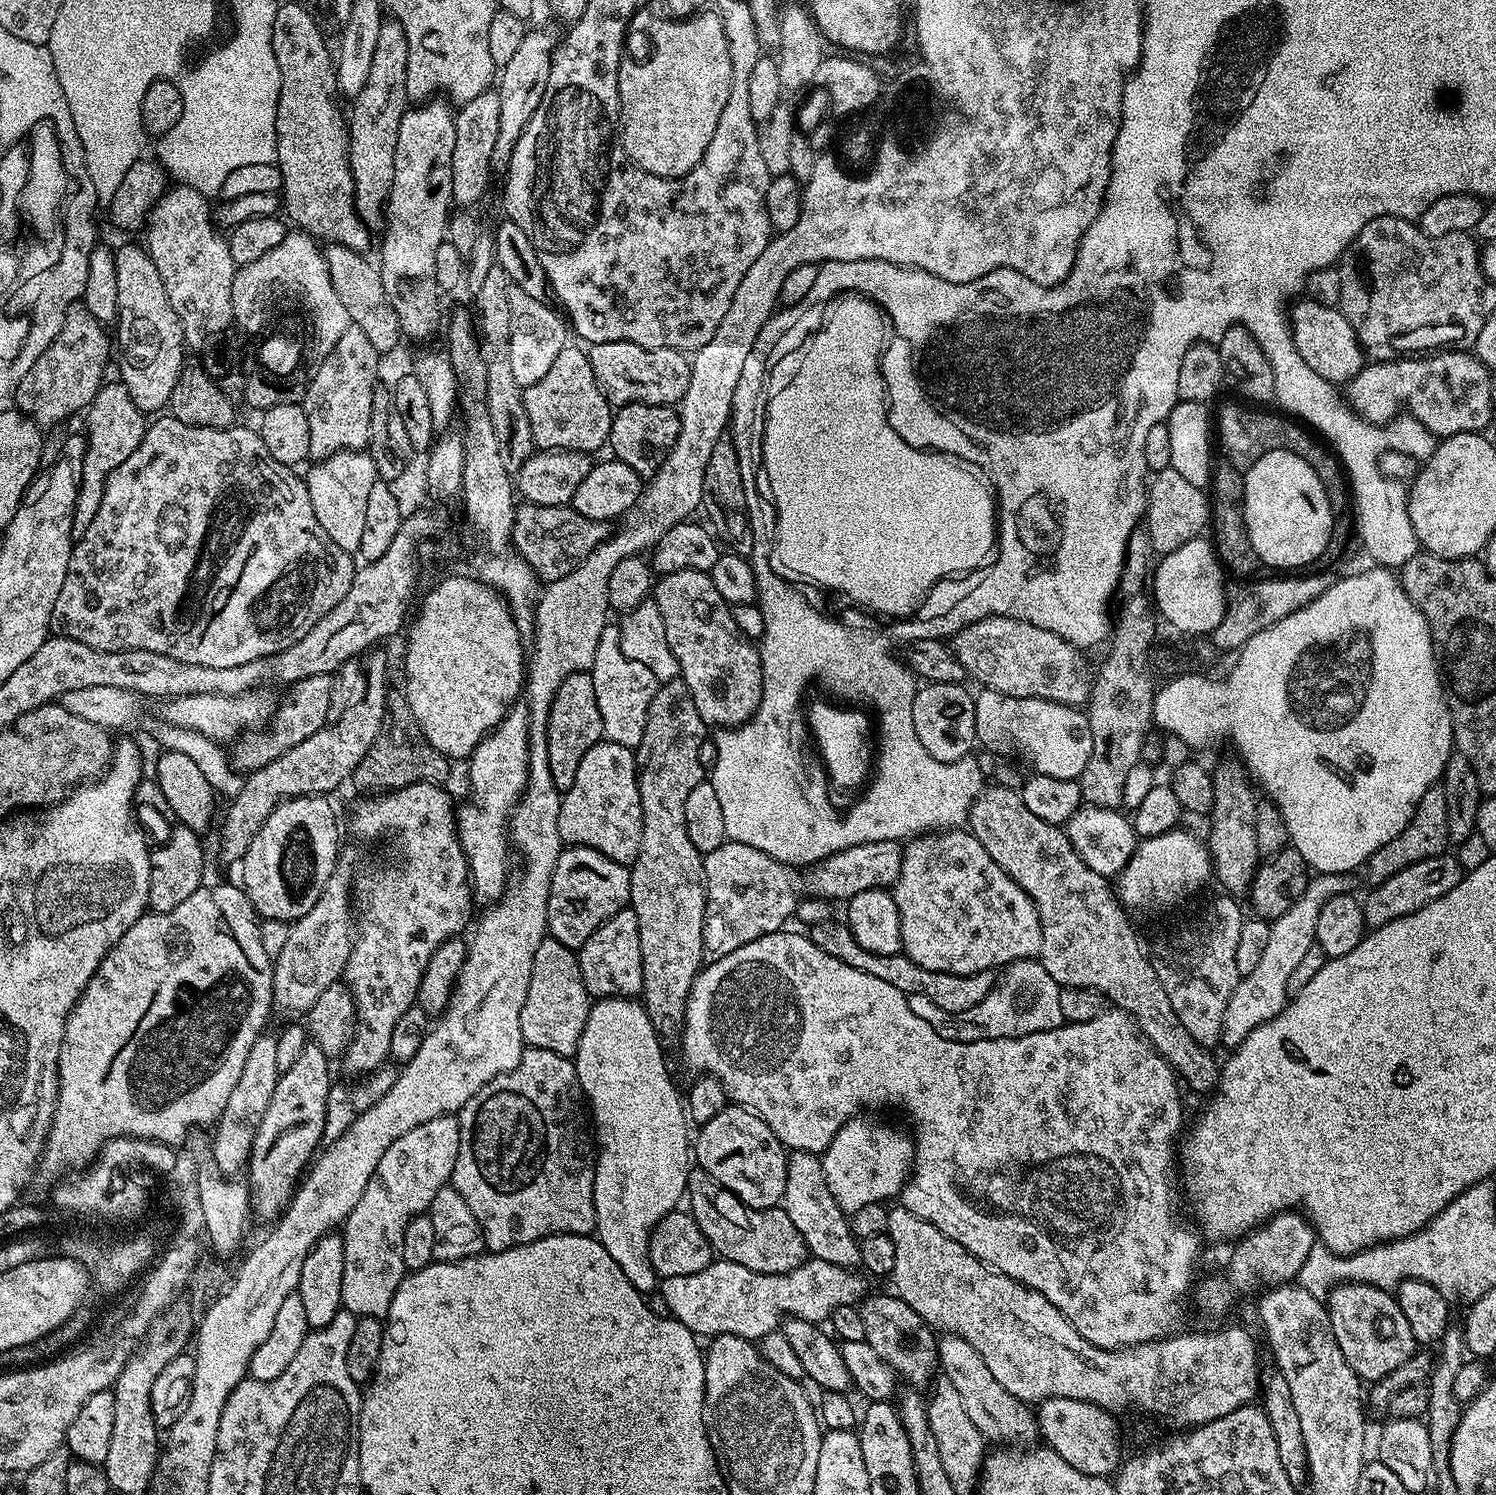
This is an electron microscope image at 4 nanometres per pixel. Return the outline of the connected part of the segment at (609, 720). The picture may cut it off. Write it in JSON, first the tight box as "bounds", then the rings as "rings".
{"bounds":[591,623,658,749],"rings":[[[619,623],[605,624],[602,638],[598,638],[591,674],[594,698],[598,698],[598,714],[602,714],[603,739],[636,749],[642,742],[642,734],[646,734],[646,718],[650,702],[654,702],[658,682],[654,674],[650,674],[650,669],[642,666],[642,662],[634,662],[634,658],[626,658],[626,654],[622,654]]]}

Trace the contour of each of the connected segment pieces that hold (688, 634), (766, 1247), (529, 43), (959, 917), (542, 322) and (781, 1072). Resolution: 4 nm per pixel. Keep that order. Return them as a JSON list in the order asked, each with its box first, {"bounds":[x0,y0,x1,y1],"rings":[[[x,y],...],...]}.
[{"bounds":[654,570,764,729],"rings":[[[678,570],[674,574],[660,576],[654,584],[654,599],[658,610],[662,610],[666,642],[670,642],[674,658],[678,658],[679,679],[690,690],[690,698],[694,698],[694,706],[698,706],[698,714],[702,714],[705,725],[716,724],[720,728],[733,729],[747,724],[758,710],[764,689],[760,650],[742,634],[742,630],[738,630],[732,617],[732,605],[718,594],[711,575],[698,570]]]},{"bounds":[686,1166,809,1274],"rings":[[[699,1166],[688,1174],[686,1208],[698,1222],[702,1234],[712,1241],[713,1249],[730,1262],[738,1262],[762,1274],[786,1274],[809,1259],[802,1234],[798,1234],[783,1207],[747,1208],[733,1192],[723,1188]]]},{"bounds":[492,24,562,173],"rings":[[[552,24],[546,25],[545,28],[529,27],[518,51],[511,56],[510,62],[506,62],[504,68],[499,69],[498,91],[502,107],[500,107],[498,138],[494,142],[494,158],[492,159],[492,167],[497,173],[507,173],[508,163],[514,154],[514,146],[522,130],[526,130],[526,122],[534,118],[534,110],[538,110],[538,102],[542,102],[542,94],[546,94],[552,55],[556,53],[556,45],[562,39],[561,33],[559,31],[556,33],[557,25]]]},{"bounds":[890,830,1042,974],"rings":[[[933,830],[909,839],[903,845],[902,870],[890,891],[898,906],[902,930],[902,952],[926,970],[946,974],[978,974],[1003,969],[1016,960],[1039,957],[1042,926],[1034,902],[986,854],[986,850],[967,830]]]},{"bounds":[506,287,570,390],"rings":[[[513,287],[510,294],[510,338],[506,345],[506,355],[514,378],[522,390],[539,382],[569,343],[570,332],[561,313],[555,307],[547,308],[546,305],[544,300],[530,298],[530,294],[518,287]]]},{"bounds":[682,930,1201,1349],"rings":[[[781,930],[774,934],[766,934],[762,938],[754,938],[754,942],[746,942],[746,946],[738,946],[738,950],[734,950],[734,954],[726,954],[726,958],[718,958],[701,967],[700,973],[696,975],[690,986],[682,1045],[684,1060],[693,1068],[693,1073],[707,1074],[718,1078],[724,1083],[729,1101],[733,1104],[746,1106],[750,1111],[760,1116],[762,1122],[766,1122],[766,1126],[770,1126],[770,1130],[774,1130],[774,1134],[783,1142],[785,1149],[792,1152],[824,1153],[830,1146],[834,1134],[838,1134],[840,1127],[861,1110],[880,1108],[883,1104],[889,1104],[892,1108],[905,1108],[909,1118],[912,1119],[913,1126],[916,1127],[916,1132],[914,1131],[914,1143],[916,1145],[914,1171],[909,1175],[908,1183],[905,1184],[902,1193],[902,1206],[906,1211],[930,1222],[938,1230],[942,1230],[942,1234],[946,1234],[946,1238],[954,1238],[954,1242],[958,1242],[970,1254],[974,1254],[979,1260],[995,1268],[997,1272],[1005,1272],[1012,1280],[1017,1280],[1019,1284],[1024,1284],[1038,1294],[1042,1294],[1051,1304],[1058,1306],[1058,1310],[1062,1310],[1062,1314],[1072,1323],[1074,1330],[1078,1330],[1078,1334],[1082,1334],[1082,1338],[1086,1338],[1086,1342],[1090,1342],[1094,1346],[1110,1349],[1132,1348],[1136,1344],[1150,1344],[1153,1341],[1177,1335],[1185,1327],[1185,1325],[1183,1326],[1184,1299],[1187,1296],[1189,1299],[1194,1288],[1194,1281],[1197,1279],[1196,1263],[1200,1260],[1201,1240],[1195,1231],[1192,1233],[1190,1229],[1184,1228],[1183,1222],[1176,1217],[1176,1192],[1172,1189],[1172,1168],[1174,1172],[1174,1165],[1178,1160],[1178,1141],[1182,1136],[1180,1127],[1184,1124],[1184,1108],[1180,1105],[1181,1085],[1178,1083],[1178,1077],[1173,1072],[1172,1067],[1152,1049],[1151,1042],[1140,1035],[1140,1030],[1132,1021],[1132,1017],[1119,1010],[1110,1010],[1106,1014],[1098,1014],[1098,1018],[1090,1018],[1090,1022],[1078,1022],[1077,1024],[1065,1022],[1060,1028],[1046,1030],[1038,1034],[1026,1034],[1018,1038],[994,1038],[993,1040],[979,1040],[978,1042],[963,1044],[957,1040],[942,1038],[942,1034],[938,1034],[938,1030],[934,1030],[934,1026],[930,1026],[930,1022],[922,1022],[922,1018],[918,1018],[918,1014],[914,1014],[914,1010],[910,1010],[908,997],[902,990],[890,986],[890,982],[882,982],[882,978],[874,978],[874,974],[866,974],[862,970],[854,970],[854,966],[846,966],[846,962],[826,954],[826,950],[822,950],[812,941],[811,935],[804,933],[803,936],[800,932],[788,931]]]}]

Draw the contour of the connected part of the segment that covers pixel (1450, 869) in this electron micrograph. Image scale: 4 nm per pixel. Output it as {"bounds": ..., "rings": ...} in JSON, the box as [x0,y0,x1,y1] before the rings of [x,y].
{"bounds":[1363,854,1466,929],"rings":[[[1451,854],[1422,858],[1422,862],[1414,862],[1414,866],[1406,866],[1406,870],[1398,870],[1394,878],[1386,878],[1386,882],[1375,885],[1368,897],[1363,897],[1364,922],[1369,929],[1381,928],[1386,922],[1406,918],[1406,914],[1414,914],[1422,910],[1422,906],[1430,906],[1438,898],[1450,894],[1454,886],[1466,875],[1463,868]]]}

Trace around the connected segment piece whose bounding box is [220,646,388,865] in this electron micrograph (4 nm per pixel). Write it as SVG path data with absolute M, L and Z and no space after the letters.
M380 646L373 647L363 657L362 664L367 676L366 698L362 698L362 702L350 706L350 710L346 710L342 718L329 722L314 734L310 734L306 742L298 742L294 750L286 750L286 754L274 758L274 762L244 776L242 790L237 797L230 800L228 814L220 832L220 856L226 863L235 865L243 861L250 842L254 842L254 834L258 834L262 822L270 818L281 800L293 796L332 794L328 792L334 791L347 776L349 779L355 773L358 762L362 762L371 744L382 736L380 727L383 724L385 727L386 724L384 699L388 696L387 690L384 689L388 684L388 656L382 649Z

